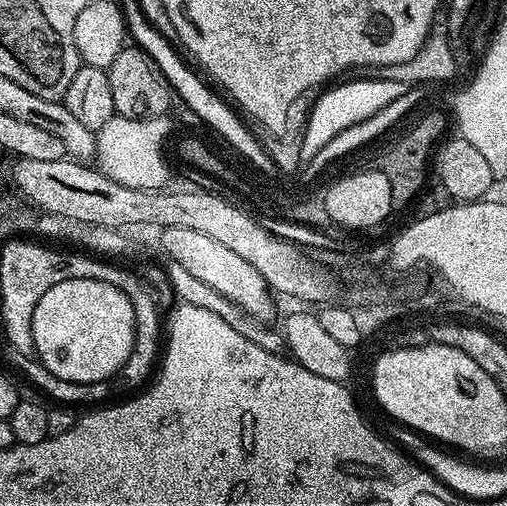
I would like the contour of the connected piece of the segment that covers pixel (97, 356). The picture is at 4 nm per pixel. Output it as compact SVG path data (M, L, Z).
M71 277L56 283L39 300L33 315L35 358L60 380L73 381L79 387L92 387L123 370L134 347L134 307L116 285L98 279Z

